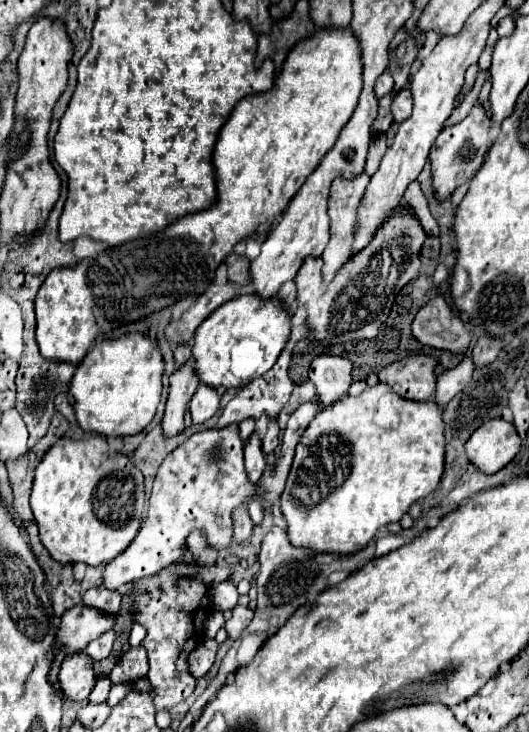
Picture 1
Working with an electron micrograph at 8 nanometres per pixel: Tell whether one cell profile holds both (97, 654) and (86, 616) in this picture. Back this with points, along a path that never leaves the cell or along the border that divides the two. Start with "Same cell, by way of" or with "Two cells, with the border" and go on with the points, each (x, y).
Two cells, with the border (85, 652), (85, 649), (91, 644), (91, 641), (98, 639), (103, 633), (105, 633), (105, 631), (113, 630)

